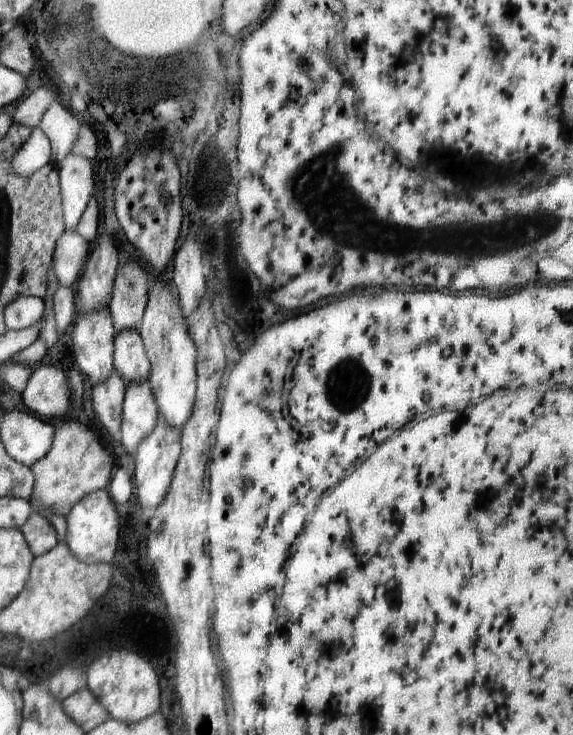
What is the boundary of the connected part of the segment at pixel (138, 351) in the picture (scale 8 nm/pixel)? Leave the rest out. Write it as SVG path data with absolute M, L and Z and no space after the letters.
M120 330L115 332L115 340L113 346L113 366L116 372L124 378L126 387L132 382L149 382L149 374L151 365L146 355L143 342L137 330Z

